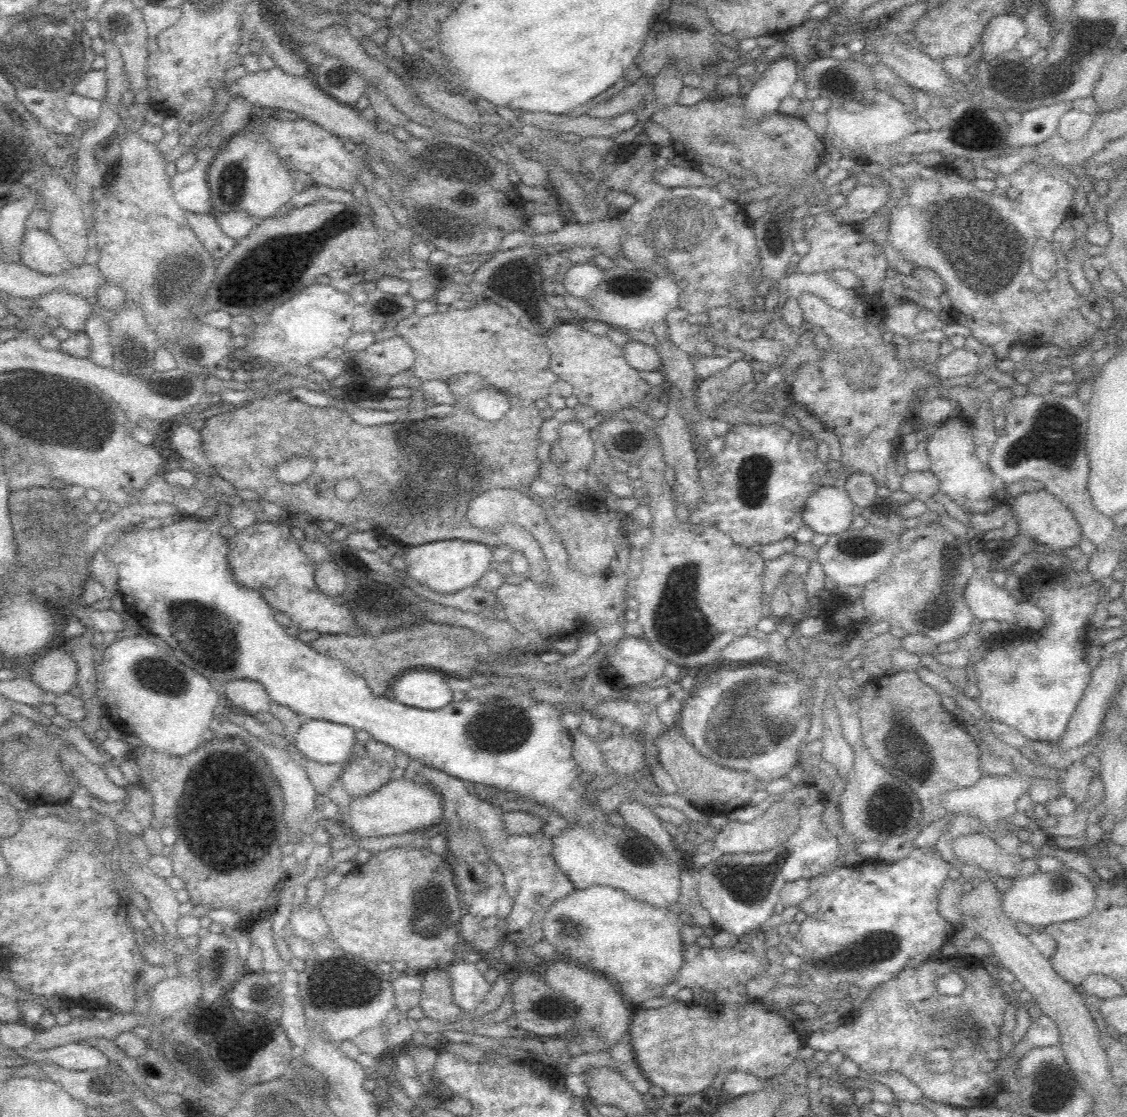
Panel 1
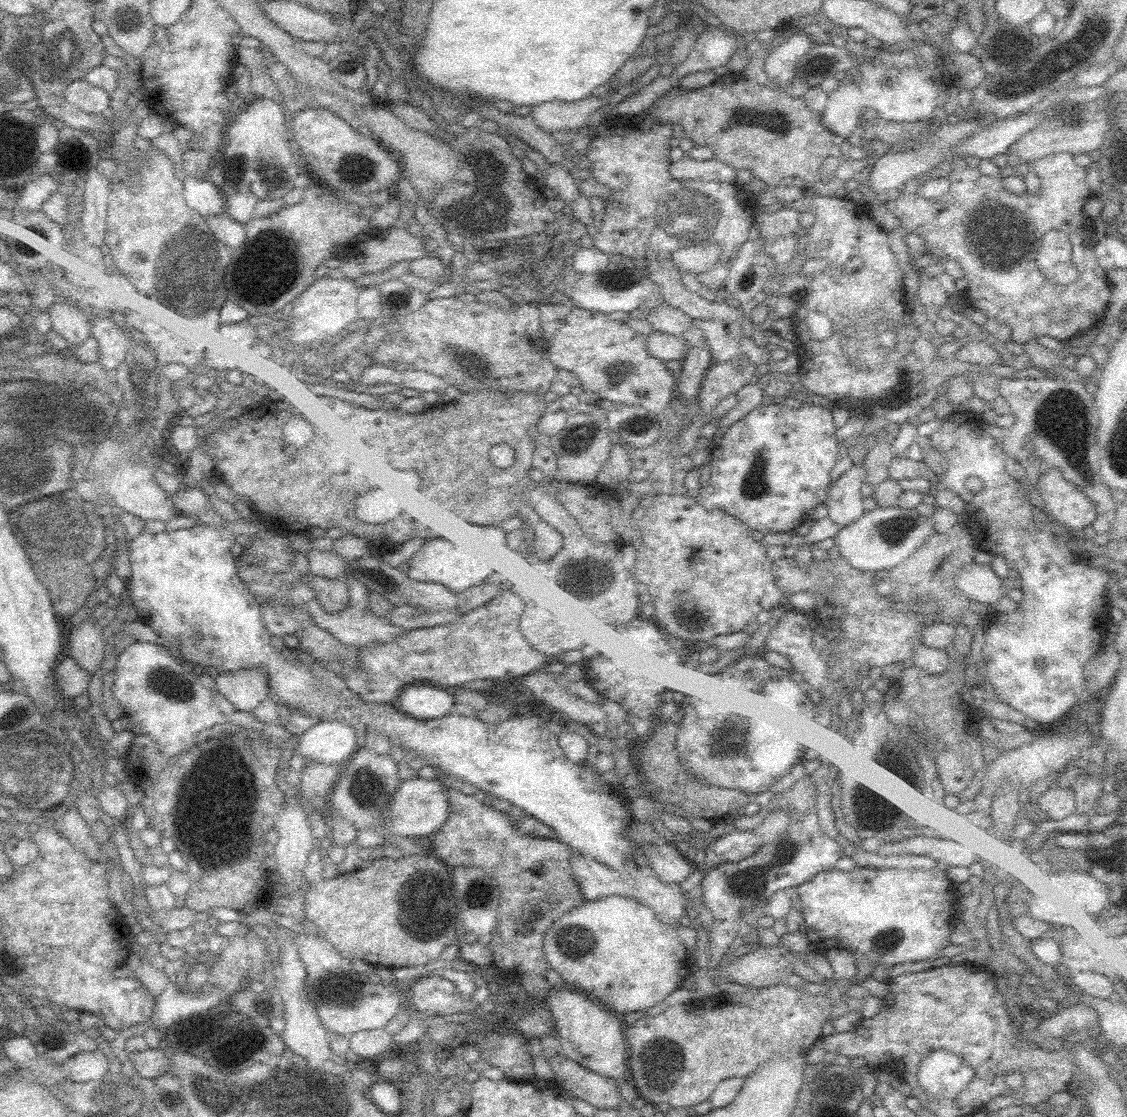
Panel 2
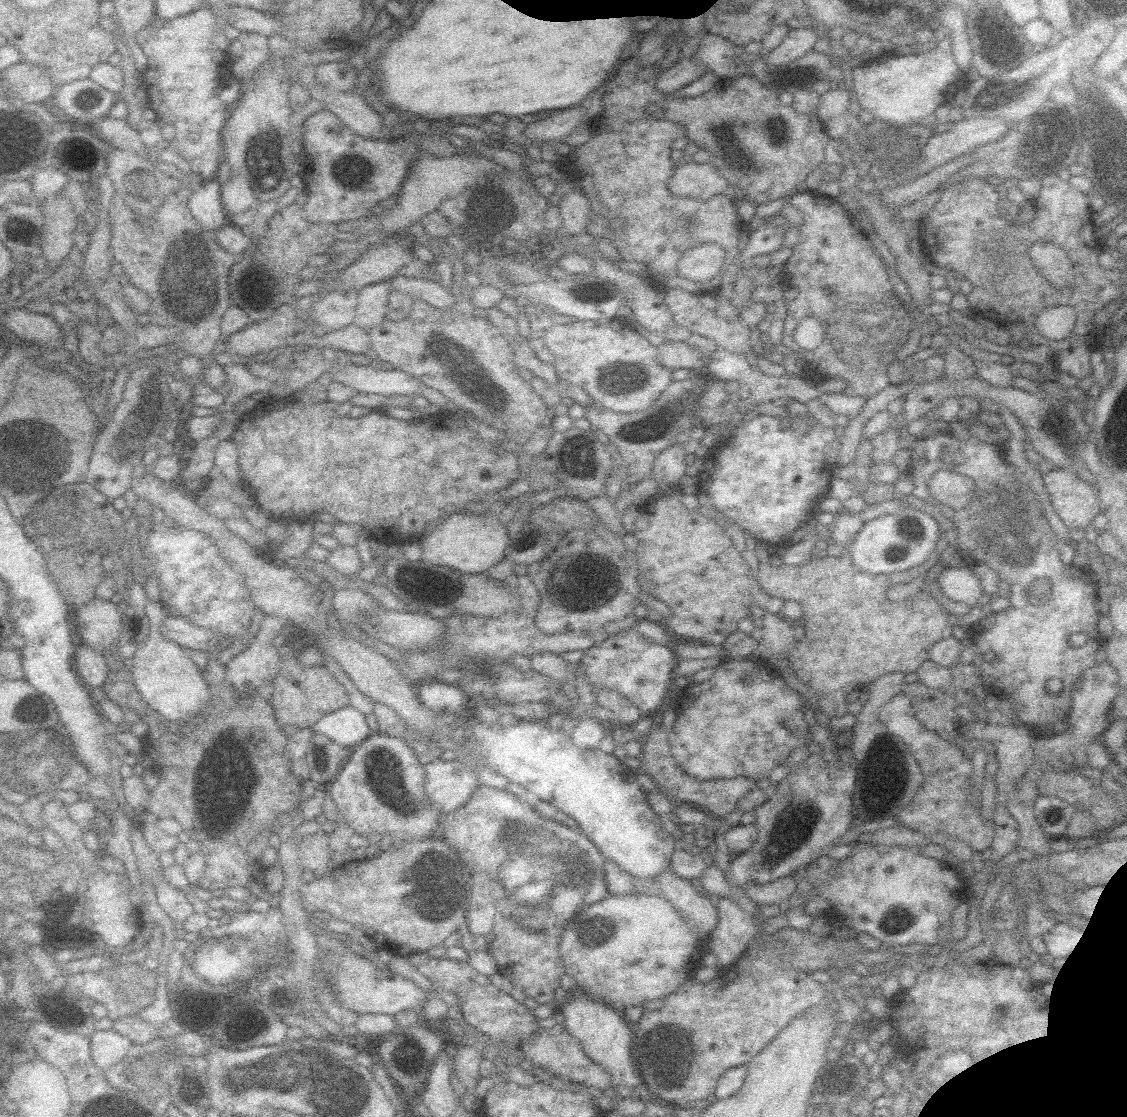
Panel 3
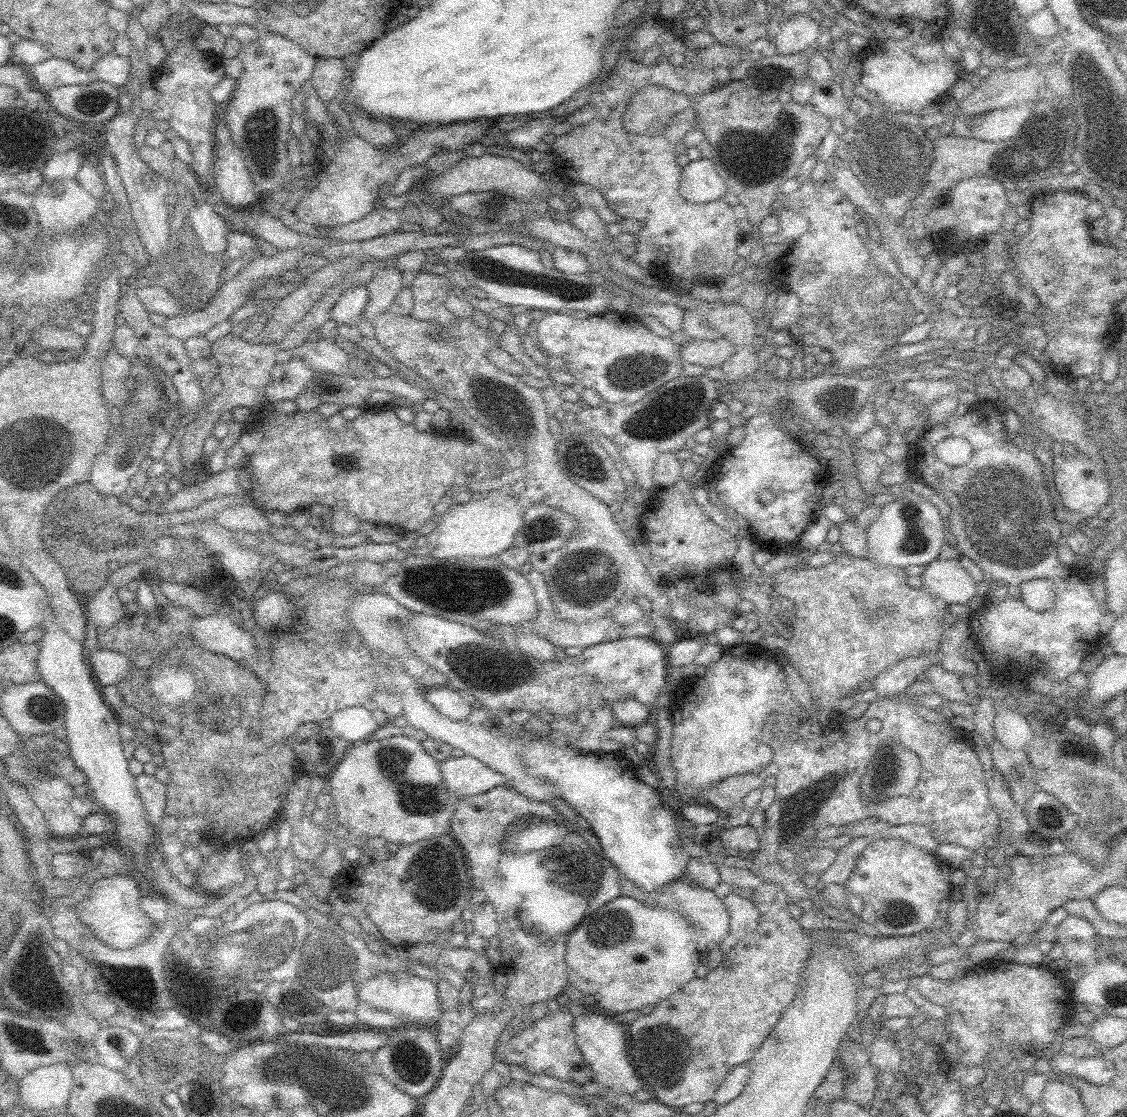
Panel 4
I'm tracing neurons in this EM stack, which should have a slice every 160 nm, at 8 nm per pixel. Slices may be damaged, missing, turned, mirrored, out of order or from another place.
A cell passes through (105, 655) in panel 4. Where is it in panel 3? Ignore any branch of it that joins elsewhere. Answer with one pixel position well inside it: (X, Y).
(91, 666)

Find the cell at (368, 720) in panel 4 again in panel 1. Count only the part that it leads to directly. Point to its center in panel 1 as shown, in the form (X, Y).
(324, 742)

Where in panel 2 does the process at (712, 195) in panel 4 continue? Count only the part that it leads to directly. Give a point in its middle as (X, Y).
(686, 169)

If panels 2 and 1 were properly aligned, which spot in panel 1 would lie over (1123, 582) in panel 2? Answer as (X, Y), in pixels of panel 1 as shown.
(1116, 592)

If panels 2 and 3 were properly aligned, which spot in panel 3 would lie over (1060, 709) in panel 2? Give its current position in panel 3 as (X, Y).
(1053, 719)

